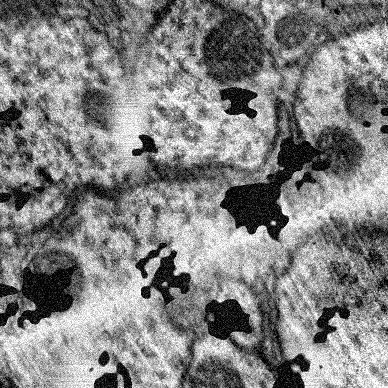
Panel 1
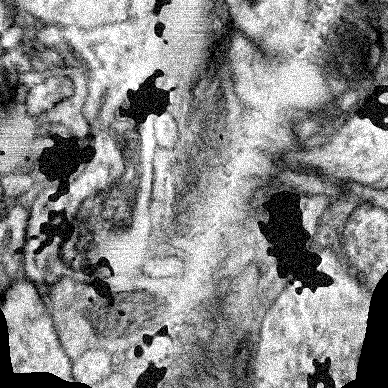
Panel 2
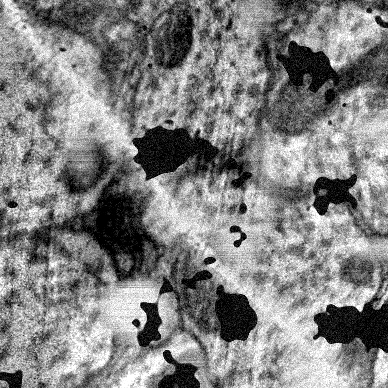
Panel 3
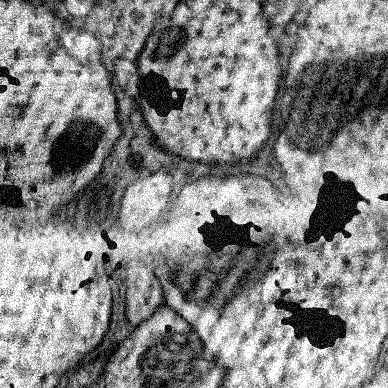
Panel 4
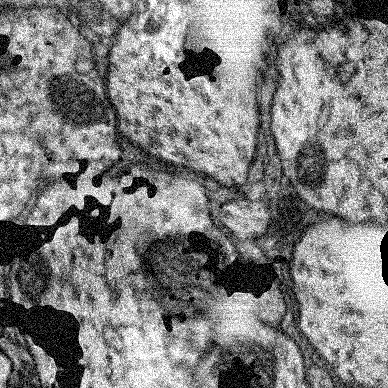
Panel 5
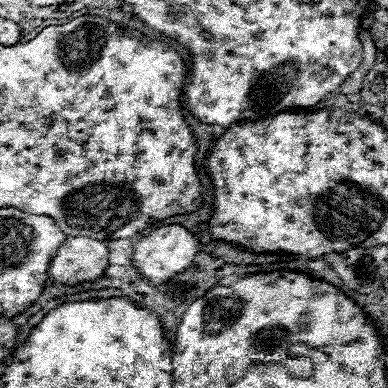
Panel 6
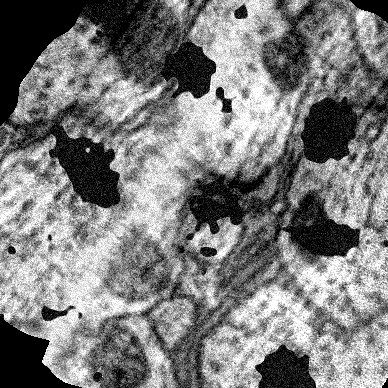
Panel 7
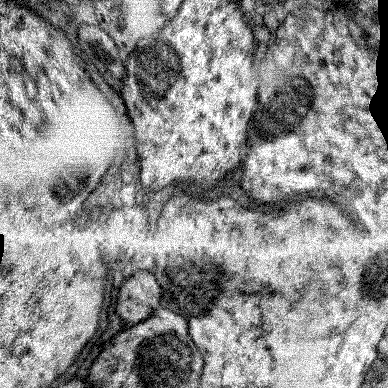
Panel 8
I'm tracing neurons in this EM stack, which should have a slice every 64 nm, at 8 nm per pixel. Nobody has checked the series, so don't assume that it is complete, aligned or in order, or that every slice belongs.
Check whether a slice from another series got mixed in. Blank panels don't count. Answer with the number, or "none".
2

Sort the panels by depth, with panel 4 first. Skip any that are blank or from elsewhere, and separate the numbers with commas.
4, 7, 3, 5, 8, 6, 1

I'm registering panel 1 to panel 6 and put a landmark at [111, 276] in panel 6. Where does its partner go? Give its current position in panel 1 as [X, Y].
[252, 279]

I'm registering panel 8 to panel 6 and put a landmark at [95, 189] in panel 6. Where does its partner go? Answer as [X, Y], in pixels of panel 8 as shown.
[210, 289]

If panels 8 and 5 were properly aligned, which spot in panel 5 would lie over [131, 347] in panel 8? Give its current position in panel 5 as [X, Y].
[280, 354]

